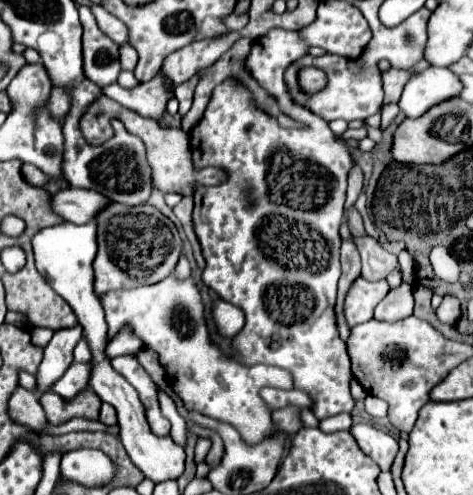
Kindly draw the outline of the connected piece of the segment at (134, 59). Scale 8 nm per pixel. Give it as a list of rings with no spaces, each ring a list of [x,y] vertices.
[[[120,45],[119,61],[123,70],[133,71],[138,62],[138,54],[132,46]]]

